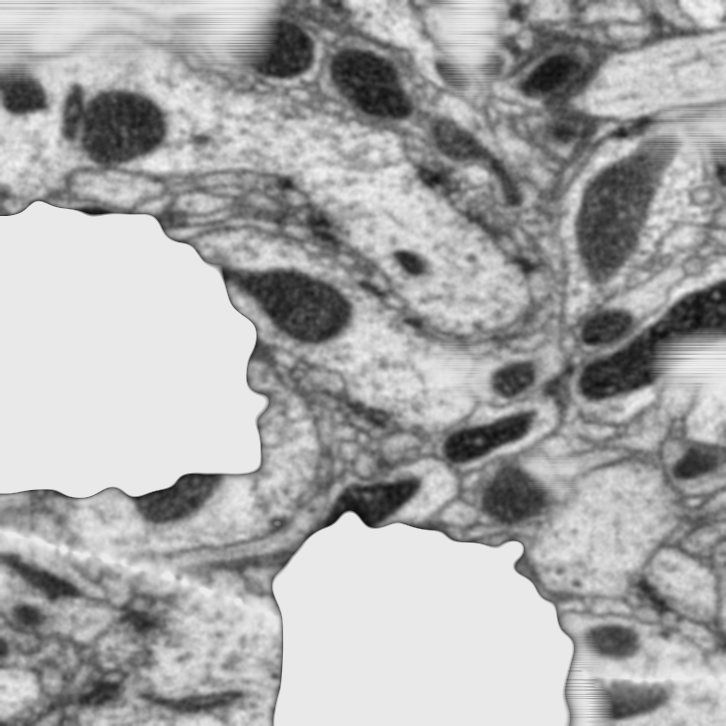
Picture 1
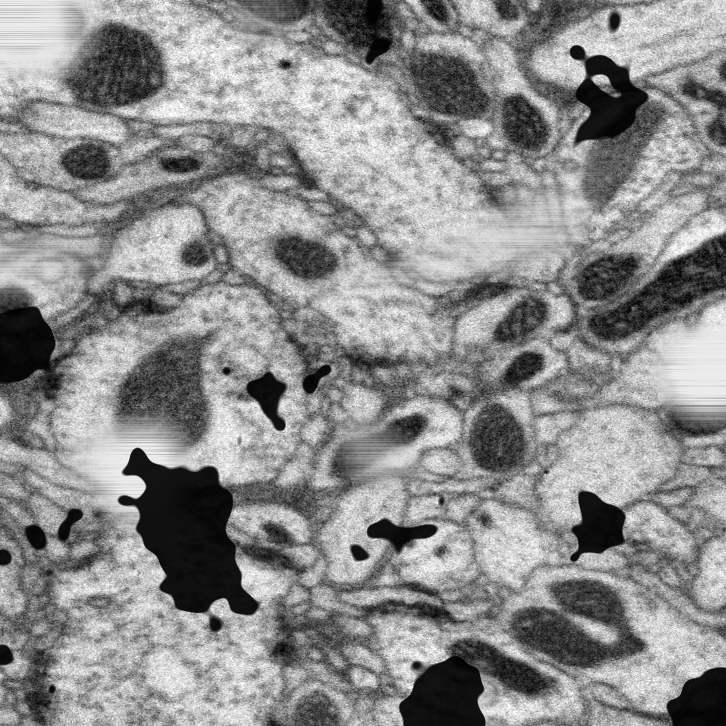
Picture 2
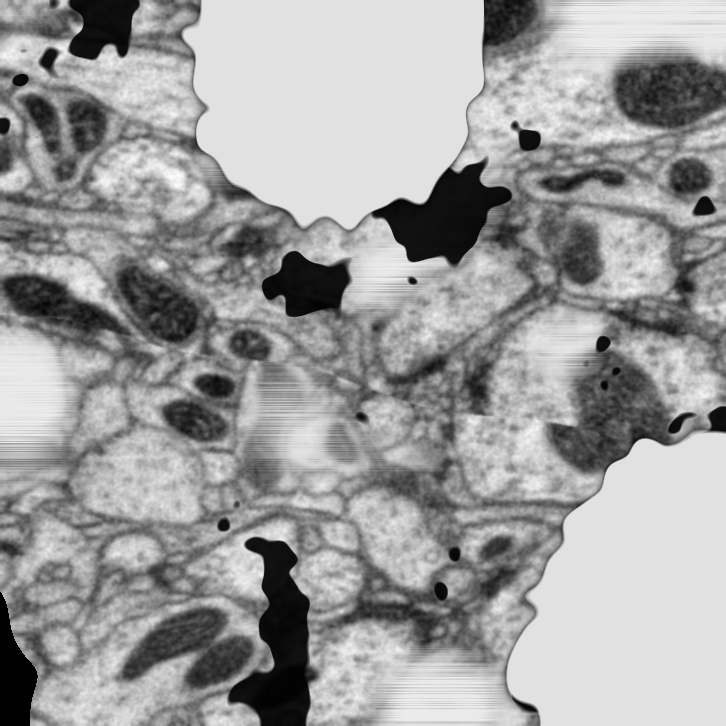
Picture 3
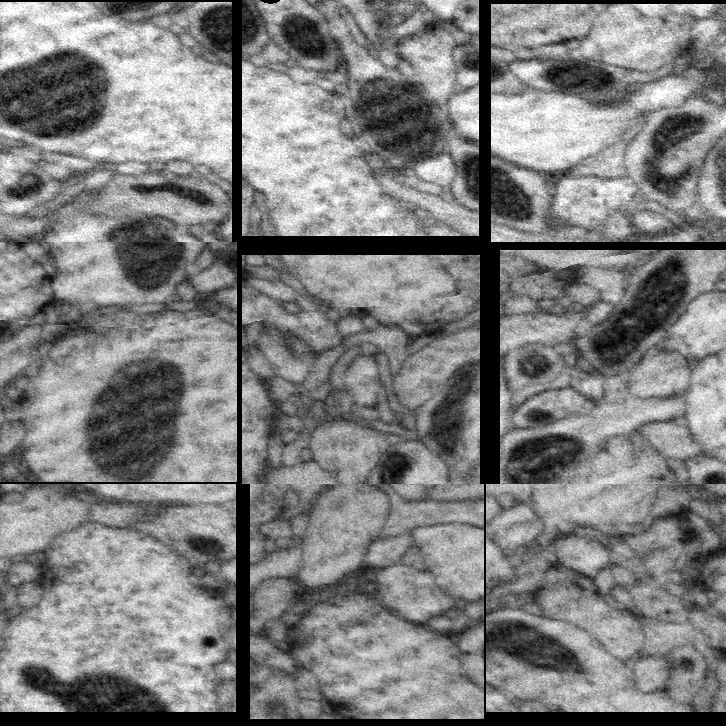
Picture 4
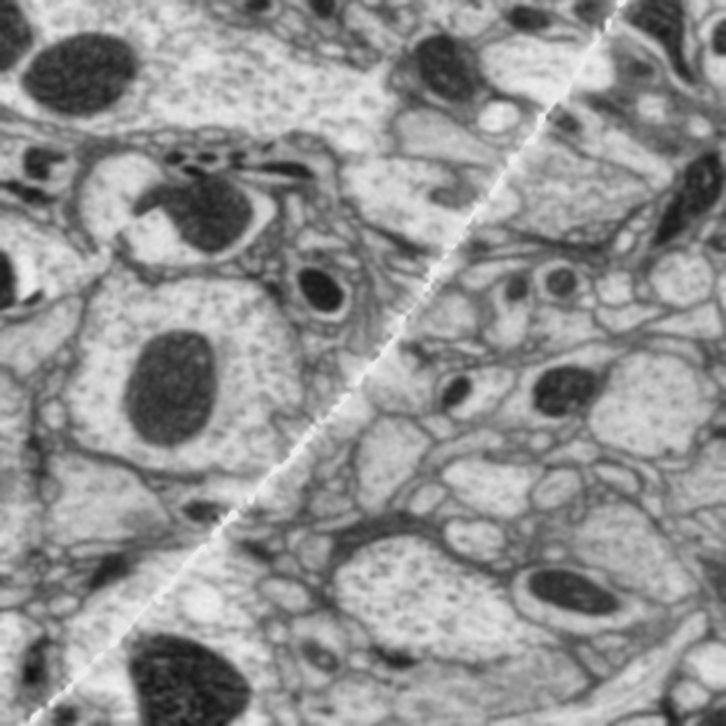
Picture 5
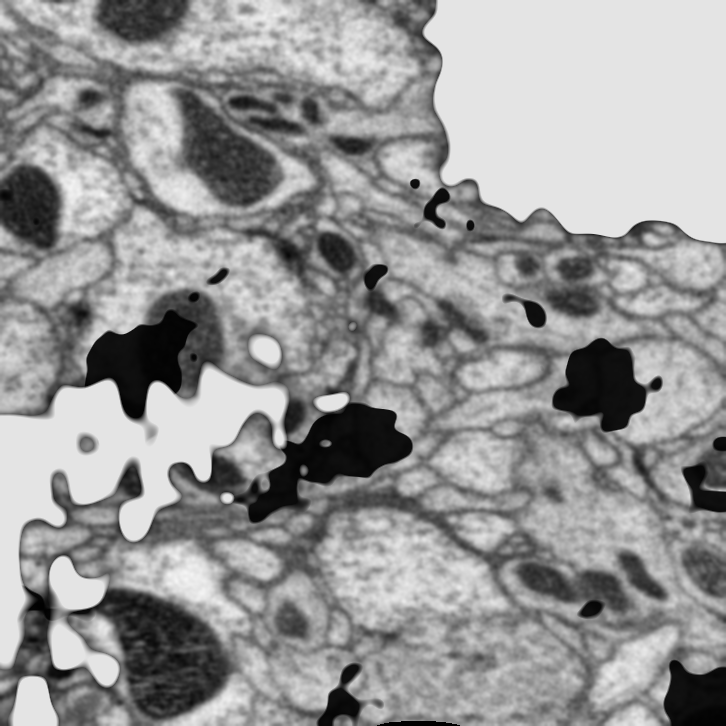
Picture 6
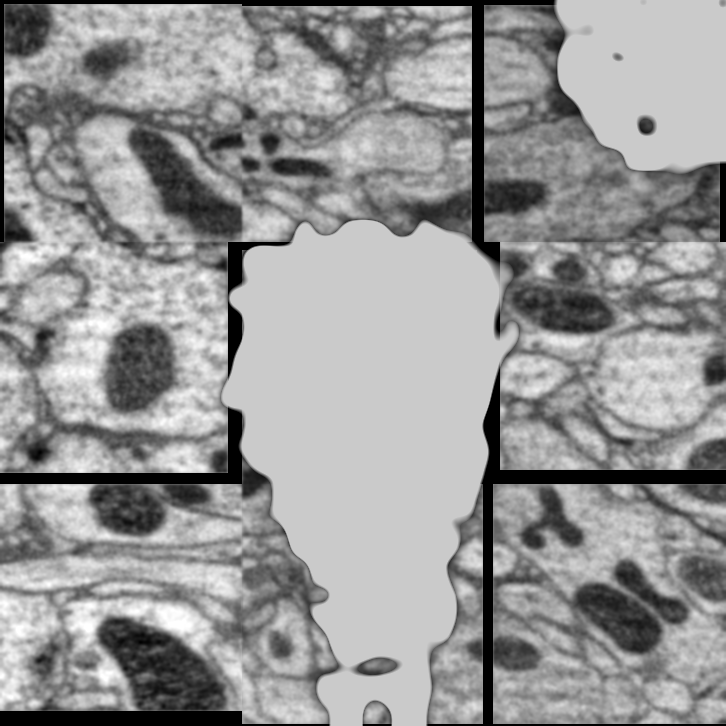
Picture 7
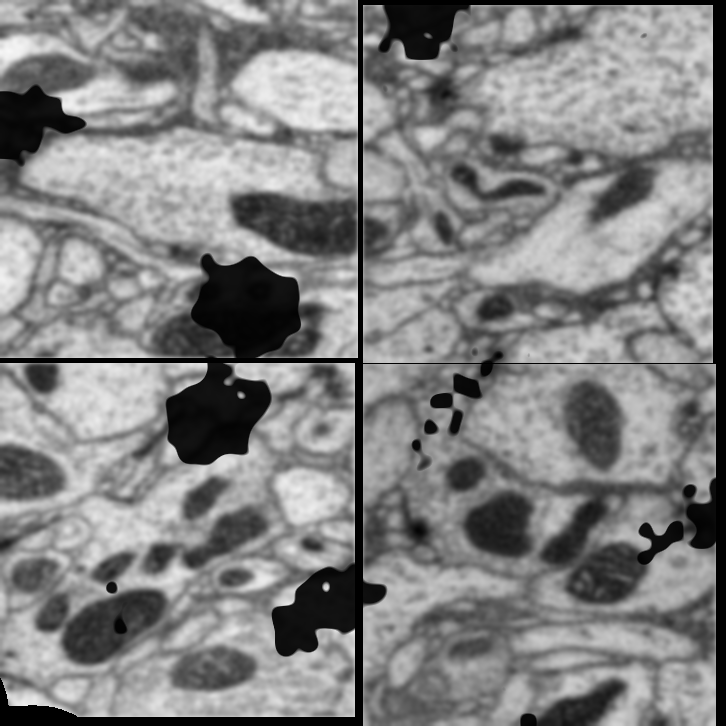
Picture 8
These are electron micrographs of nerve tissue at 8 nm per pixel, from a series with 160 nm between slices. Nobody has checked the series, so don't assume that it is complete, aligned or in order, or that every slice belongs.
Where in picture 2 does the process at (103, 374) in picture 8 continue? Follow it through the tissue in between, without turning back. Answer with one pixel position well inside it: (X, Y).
(616, 455)

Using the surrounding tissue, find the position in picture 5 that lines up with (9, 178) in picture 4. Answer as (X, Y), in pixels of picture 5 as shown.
(45, 162)

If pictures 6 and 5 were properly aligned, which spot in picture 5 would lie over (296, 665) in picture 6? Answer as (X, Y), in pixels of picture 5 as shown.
(313, 689)

